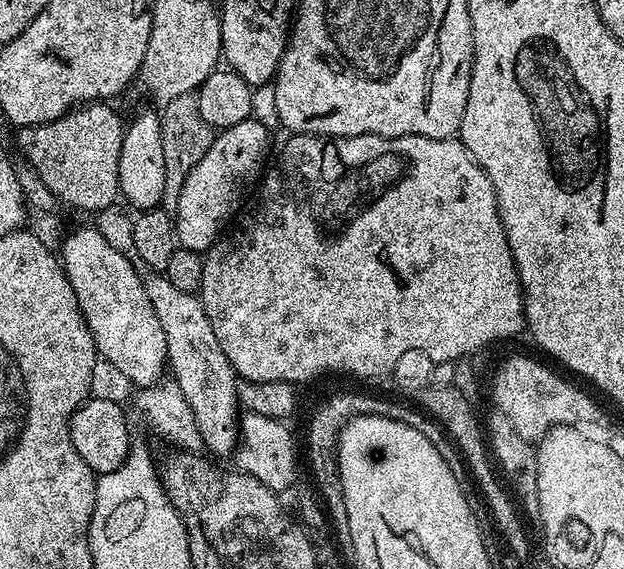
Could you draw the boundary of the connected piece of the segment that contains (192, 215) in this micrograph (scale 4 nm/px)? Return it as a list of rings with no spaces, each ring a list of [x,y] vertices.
[[[253,118],[238,122],[238,126],[217,131],[215,142],[194,170],[190,170],[182,186],[182,194],[178,194],[174,219],[179,247],[203,254],[220,239],[225,231],[224,223],[239,210],[248,192],[248,184],[255,185],[265,171],[268,132],[269,125]]]

